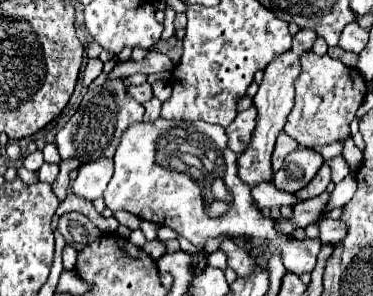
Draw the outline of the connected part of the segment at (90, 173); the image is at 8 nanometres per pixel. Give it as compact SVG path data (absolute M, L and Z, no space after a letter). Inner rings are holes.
M101 158L85 162L79 168L77 180L73 182L73 192L85 200L101 198L105 192L105 184L109 184L111 174L113 174L113 160Z

